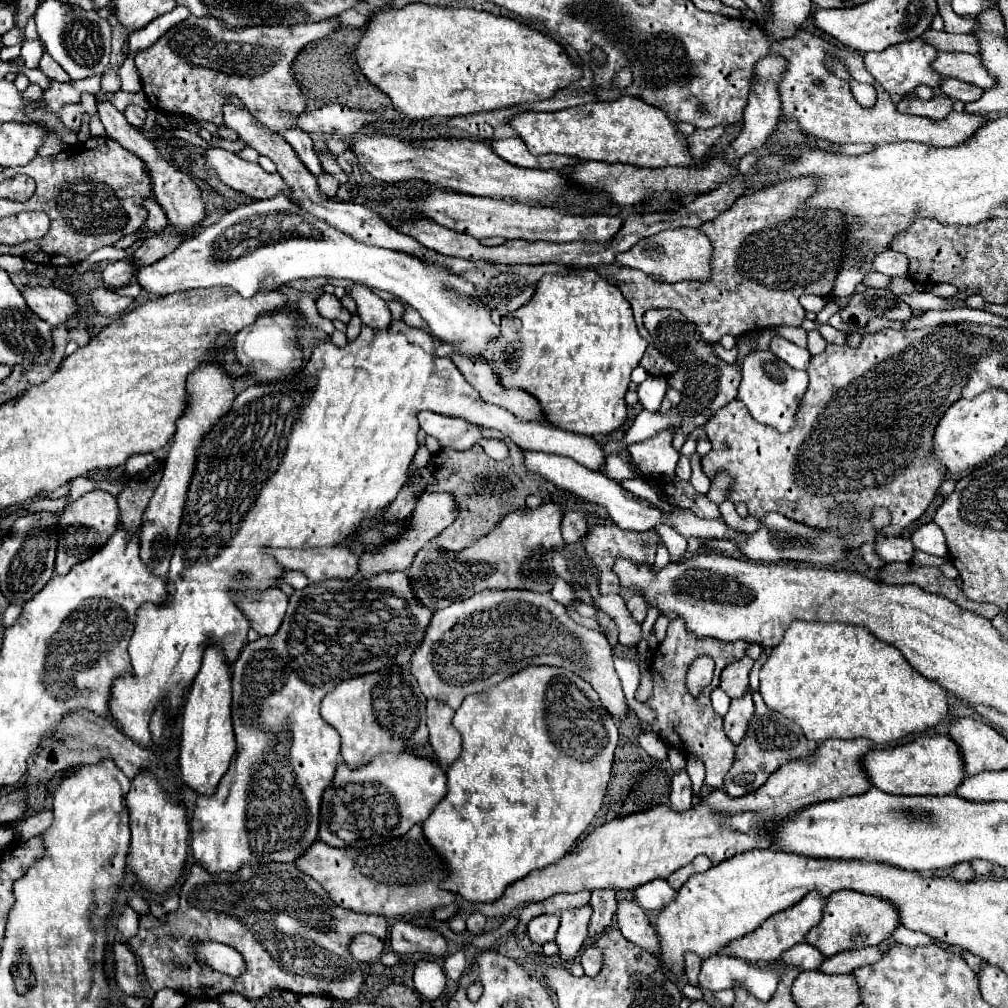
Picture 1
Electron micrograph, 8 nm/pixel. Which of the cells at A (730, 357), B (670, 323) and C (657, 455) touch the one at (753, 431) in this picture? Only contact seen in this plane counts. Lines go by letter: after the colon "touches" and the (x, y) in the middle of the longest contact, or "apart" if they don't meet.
A: apart
B: touches (717, 409)
C: apart

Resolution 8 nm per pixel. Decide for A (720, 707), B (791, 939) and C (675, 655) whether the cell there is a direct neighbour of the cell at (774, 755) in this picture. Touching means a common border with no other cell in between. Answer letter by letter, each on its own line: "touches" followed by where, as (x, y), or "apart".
A: apart
B: apart
C: touches (730, 768)

